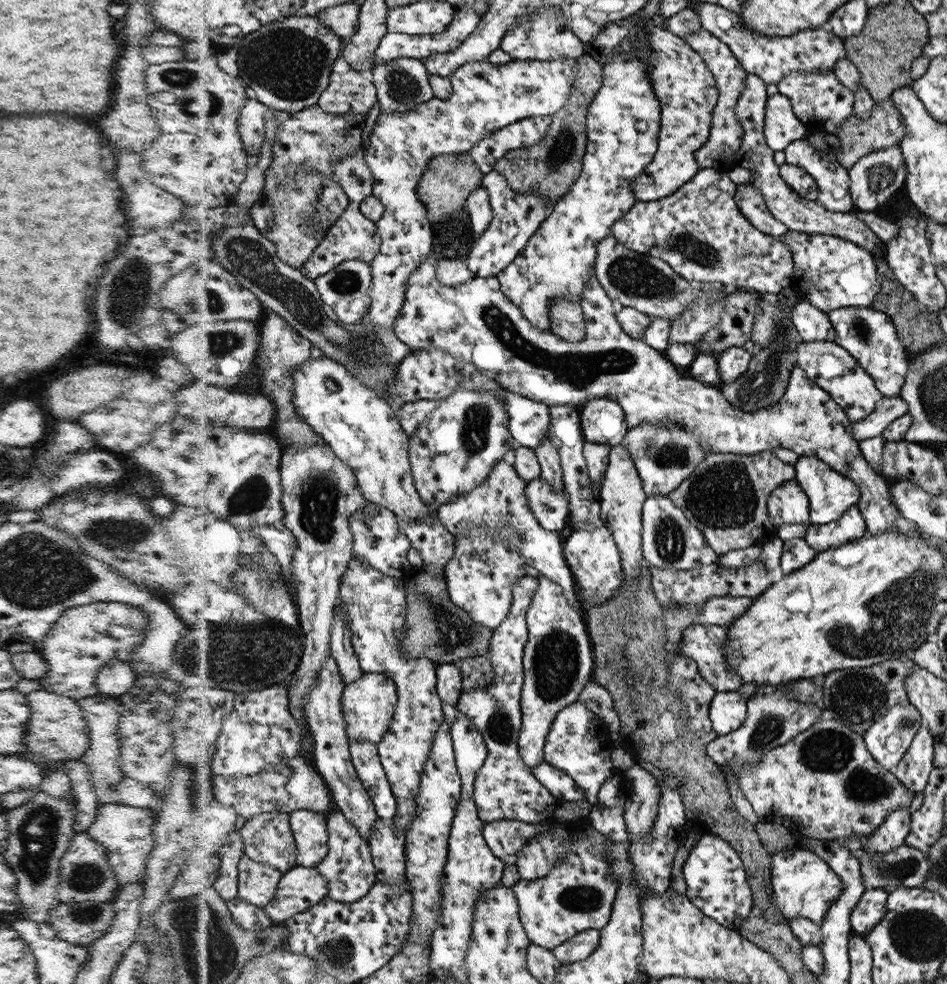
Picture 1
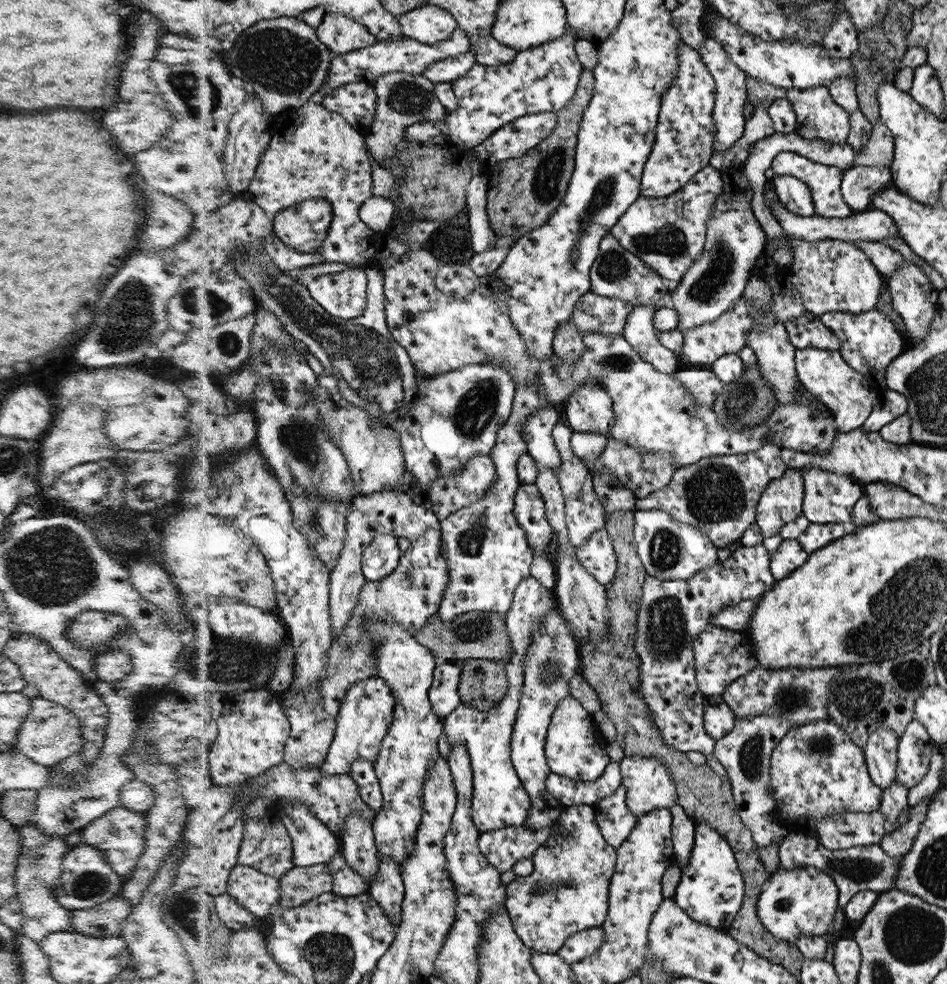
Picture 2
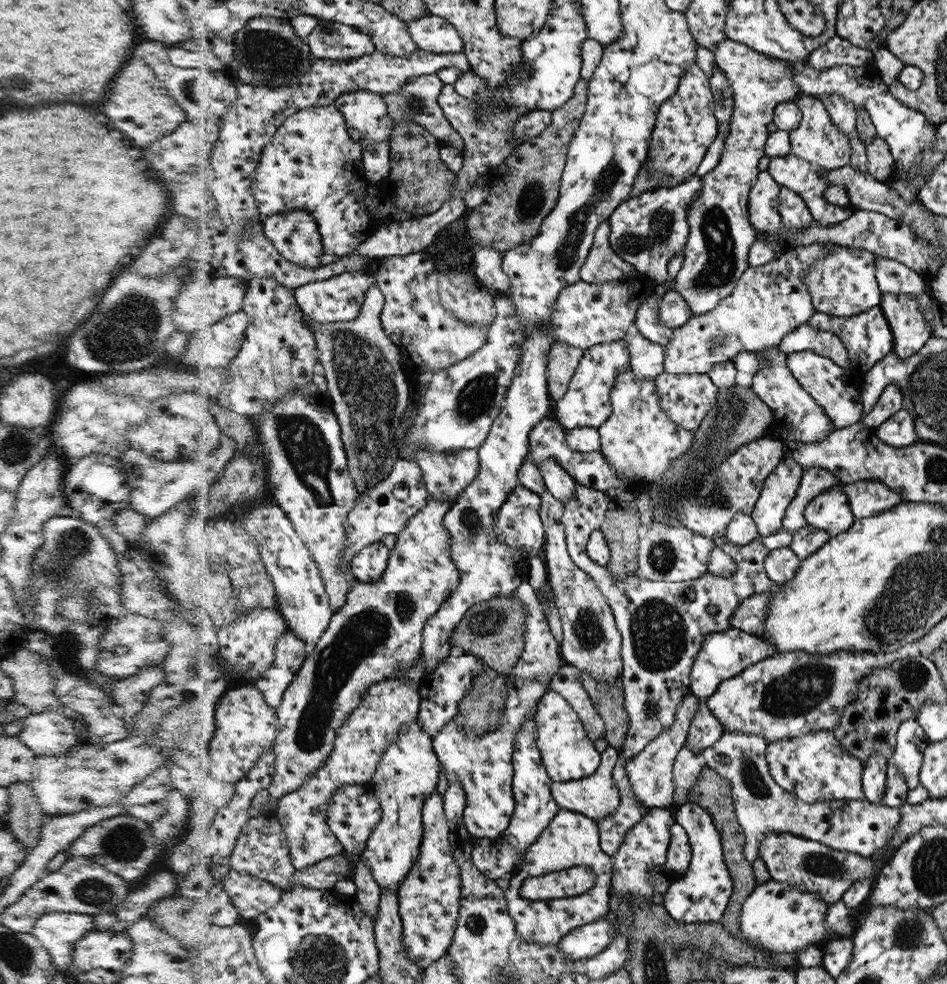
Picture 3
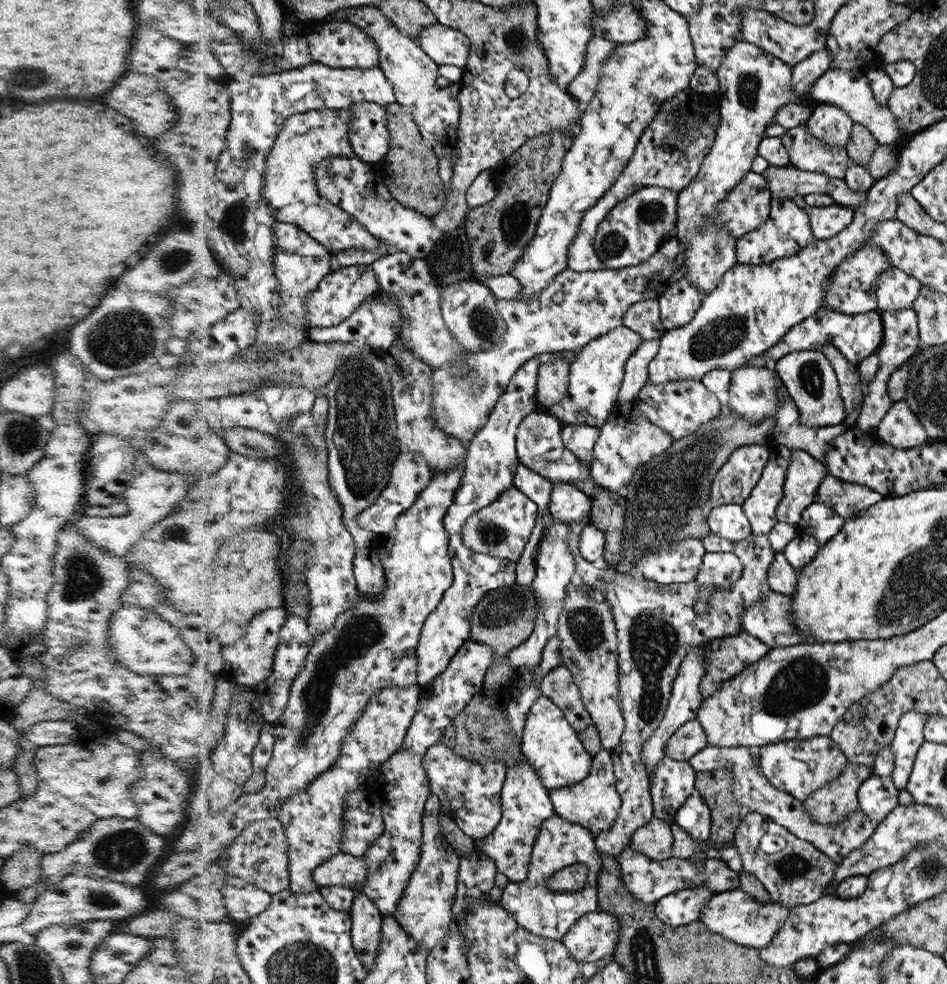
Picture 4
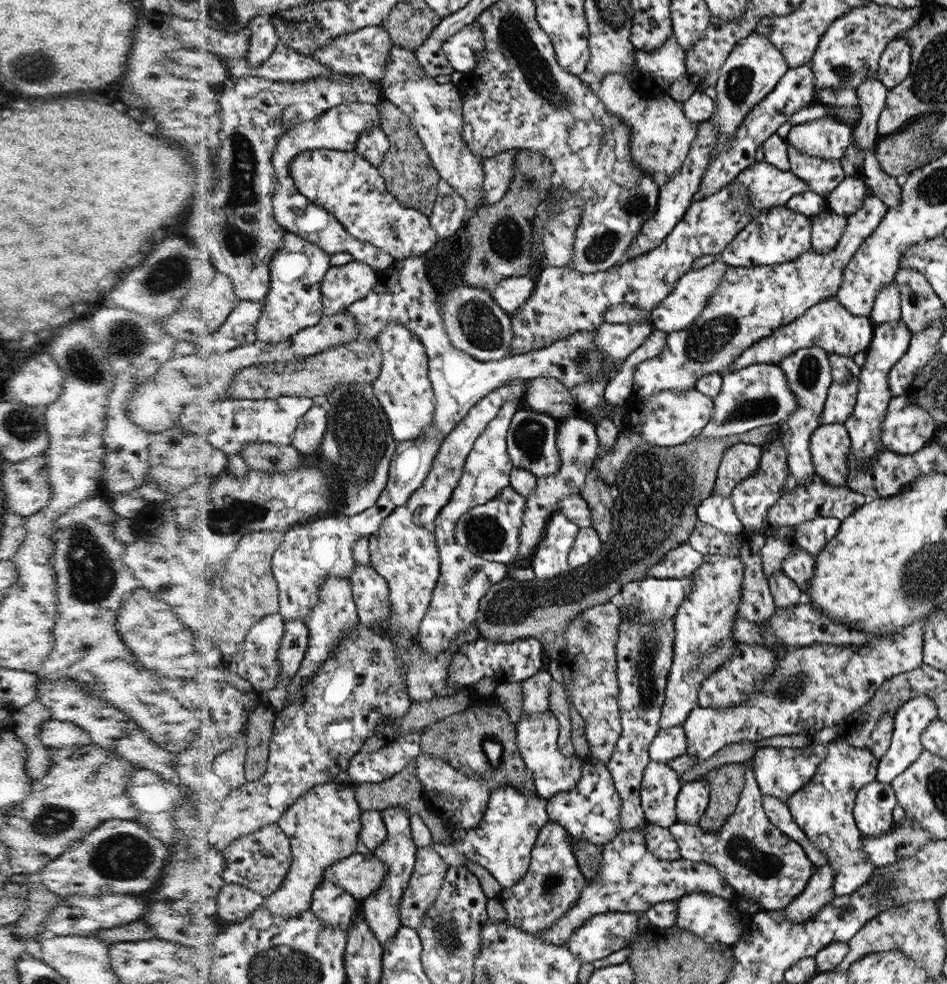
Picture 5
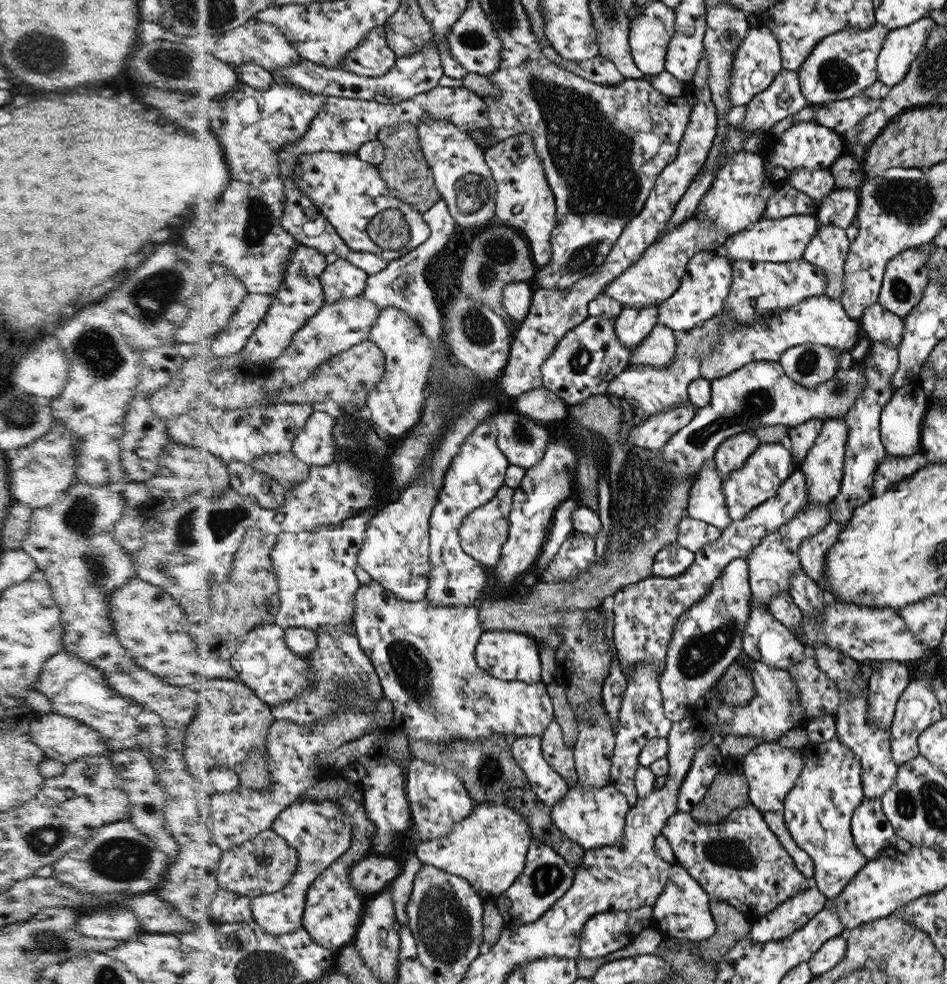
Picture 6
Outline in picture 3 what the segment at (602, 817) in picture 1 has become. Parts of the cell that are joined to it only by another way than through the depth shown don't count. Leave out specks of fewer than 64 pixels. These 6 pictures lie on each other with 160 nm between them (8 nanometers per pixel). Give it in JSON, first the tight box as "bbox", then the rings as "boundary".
{"bbox":[561,484,775,856],"boundary":[[[576,484],[575,497],[564,502],[565,510],[561,519],[565,524],[565,541],[572,562],[594,579],[600,592],[607,598],[621,634],[623,669],[620,679],[628,715],[628,730],[618,750],[617,767],[613,770],[620,805],[614,814],[598,822],[601,848],[606,854],[614,856],[632,828],[649,813],[649,809],[638,801],[630,785],[629,776],[624,770],[625,761],[644,750],[676,723],[677,708],[684,703],[685,696],[692,693],[693,663],[701,652],[705,636],[730,629],[730,619],[743,600],[768,592],[775,585],[765,572],[769,550],[764,546],[761,536],[746,546],[732,544],[727,539],[718,542],[722,551],[737,561],[737,571],[730,577],[716,577],[708,572],[698,579],[680,583],[645,580],[635,574],[618,580],[607,567],[596,564],[586,550],[590,533],[601,527],[611,501],[606,492]]]}

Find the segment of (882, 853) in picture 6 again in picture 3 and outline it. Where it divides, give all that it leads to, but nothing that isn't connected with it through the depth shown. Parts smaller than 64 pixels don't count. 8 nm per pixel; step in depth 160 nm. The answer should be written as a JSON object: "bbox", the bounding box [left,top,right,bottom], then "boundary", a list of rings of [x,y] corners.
{"bbox":[864,752,889,805],"boundary":[[[880,752],[873,754],[864,764],[864,788],[866,800],[872,804],[882,805],[888,787],[889,760]]]}

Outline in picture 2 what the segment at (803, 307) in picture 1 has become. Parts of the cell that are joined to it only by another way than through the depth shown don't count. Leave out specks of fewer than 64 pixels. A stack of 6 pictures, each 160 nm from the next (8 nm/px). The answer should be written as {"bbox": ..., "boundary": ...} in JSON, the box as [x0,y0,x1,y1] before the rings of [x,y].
{"bbox":[786,311,841,351],"boundary":[[[810,311],[804,312],[804,315],[786,321],[786,331],[788,339],[797,349],[820,348],[830,351],[839,351],[841,347],[840,340],[822,324],[818,316]]]}

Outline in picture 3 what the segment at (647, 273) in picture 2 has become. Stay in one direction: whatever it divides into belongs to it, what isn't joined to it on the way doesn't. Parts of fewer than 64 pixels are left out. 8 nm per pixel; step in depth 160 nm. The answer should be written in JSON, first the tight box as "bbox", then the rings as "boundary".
{"bbox":[580,221,638,283],"boundary":[[[609,221],[602,222],[597,228],[592,248],[590,248],[589,256],[585,260],[584,266],[580,270],[581,279],[587,283],[612,283],[614,281],[623,282],[625,276],[629,277],[634,273],[638,275],[636,268],[629,261],[626,261],[622,256],[618,255],[609,240],[611,225]]]}

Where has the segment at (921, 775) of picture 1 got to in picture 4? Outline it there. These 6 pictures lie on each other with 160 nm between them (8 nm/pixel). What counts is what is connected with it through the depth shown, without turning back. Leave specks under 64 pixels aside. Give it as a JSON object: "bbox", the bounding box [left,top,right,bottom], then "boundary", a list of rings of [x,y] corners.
{"bbox":[890,711,928,791],"boundary":[[[918,711],[905,712],[900,718],[890,747],[894,757],[892,781],[899,791],[906,790],[912,778],[917,752],[926,741],[925,722],[928,715]]]}

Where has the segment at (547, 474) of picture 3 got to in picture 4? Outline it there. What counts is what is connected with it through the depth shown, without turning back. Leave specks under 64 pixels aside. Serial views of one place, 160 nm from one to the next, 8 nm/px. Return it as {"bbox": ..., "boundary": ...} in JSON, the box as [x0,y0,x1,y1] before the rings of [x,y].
{"bbox":[548,480,592,523],"boundary":[[[558,480],[553,481],[548,508],[549,513],[563,523],[582,522],[592,510],[592,500],[570,482]]]}

